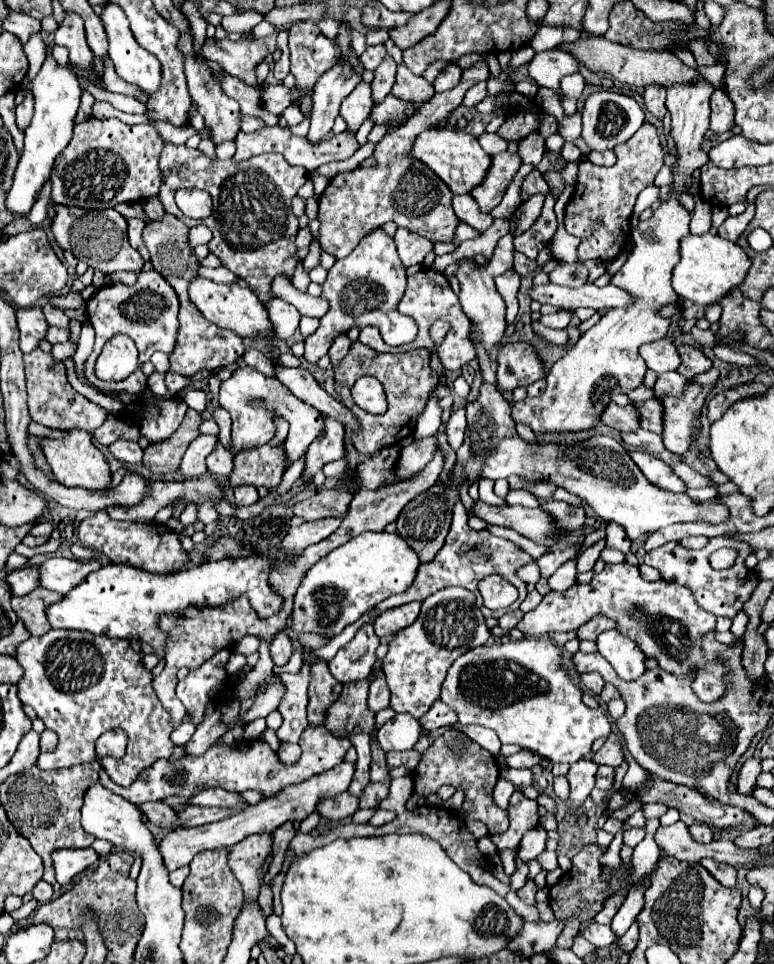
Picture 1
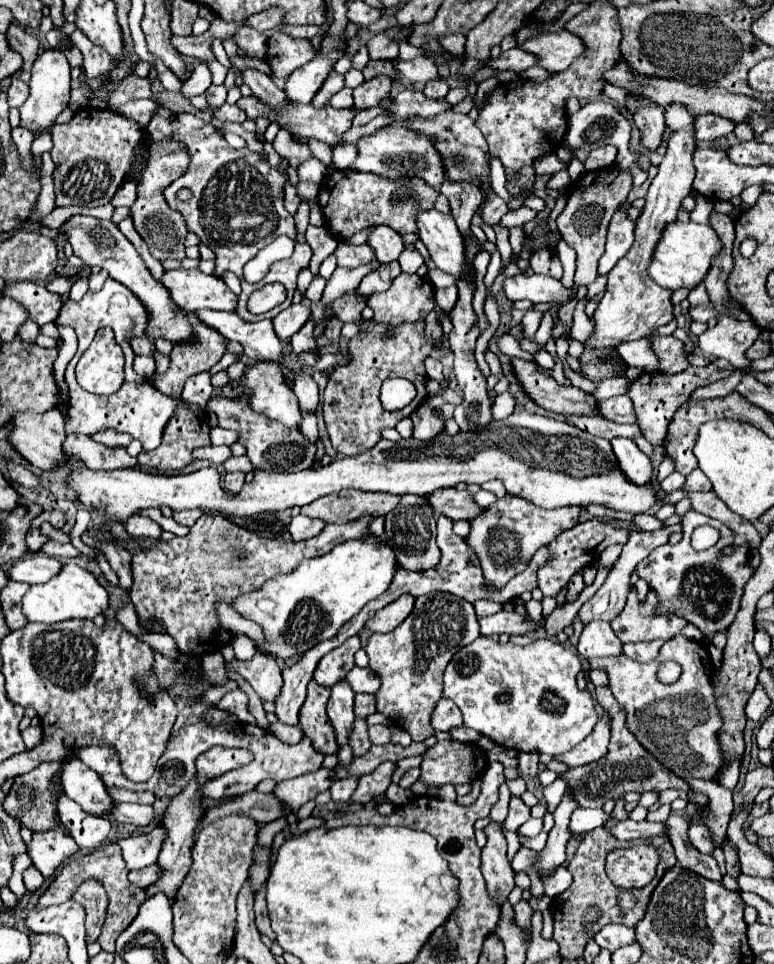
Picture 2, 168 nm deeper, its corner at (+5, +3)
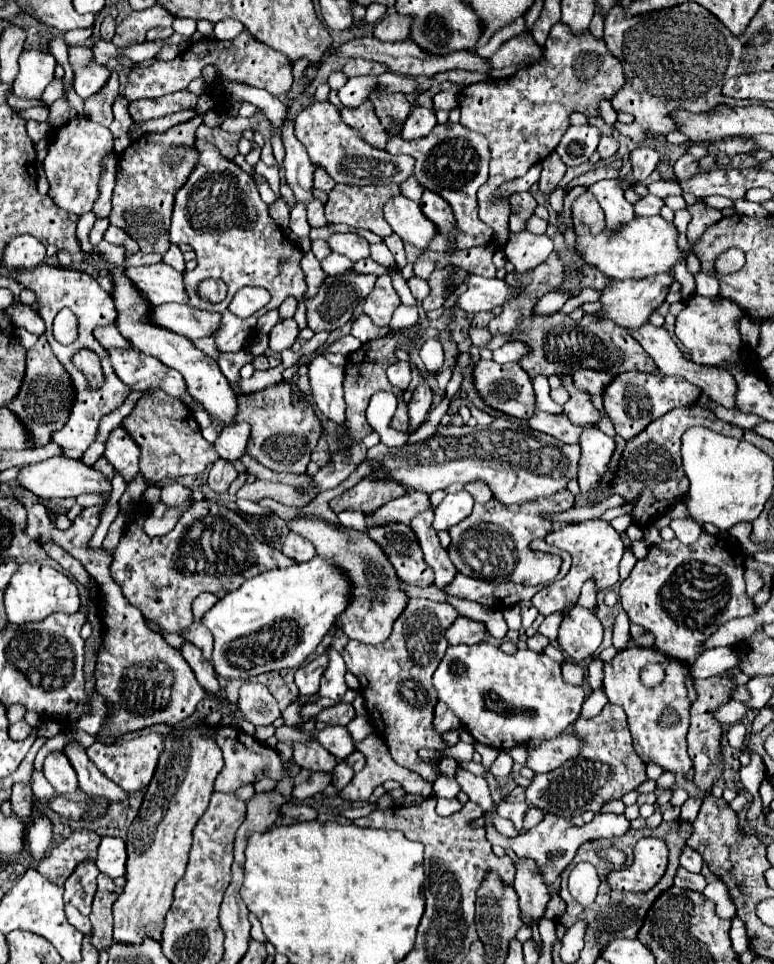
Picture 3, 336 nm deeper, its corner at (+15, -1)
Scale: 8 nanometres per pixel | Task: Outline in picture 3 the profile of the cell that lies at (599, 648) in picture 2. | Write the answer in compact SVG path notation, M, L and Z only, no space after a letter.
M575 605L569 615L565 615L559 627L559 645L575 661L591 657L603 639L603 627L597 615L585 607Z

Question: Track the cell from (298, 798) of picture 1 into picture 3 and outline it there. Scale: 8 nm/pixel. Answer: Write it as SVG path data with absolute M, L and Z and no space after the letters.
M103 837L99 845L99 857L97 857L97 869L111 879L125 875L127 865L127 847L125 841L119 837Z

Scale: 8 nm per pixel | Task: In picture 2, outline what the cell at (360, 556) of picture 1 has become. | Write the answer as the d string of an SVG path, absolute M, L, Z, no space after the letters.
M377 537L351 539L335 545L327 555L307 559L291 573L273 577L259 589L239 595L233 601L233 609L263 629L265 641L255 643L257 651L275 659L287 659L303 655L319 641L331 639L343 623L387 591L395 571L395 553L383 541Z

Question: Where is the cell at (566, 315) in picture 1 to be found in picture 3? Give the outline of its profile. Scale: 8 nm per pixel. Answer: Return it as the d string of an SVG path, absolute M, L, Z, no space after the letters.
M509 341L497 351L493 351L493 361L497 363L509 363L509 361L521 361L529 353L527 343L523 341Z

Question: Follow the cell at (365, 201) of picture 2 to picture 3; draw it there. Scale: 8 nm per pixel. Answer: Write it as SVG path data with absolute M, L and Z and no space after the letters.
M339 183L329 193L329 199L325 203L325 217L329 223L345 223L353 229L369 229L377 233L379 237L387 237L393 233L389 223L383 219L383 205L389 201L389 197L395 197L399 191L397 185L379 185L379 187L357 187L357 185L345 185Z

